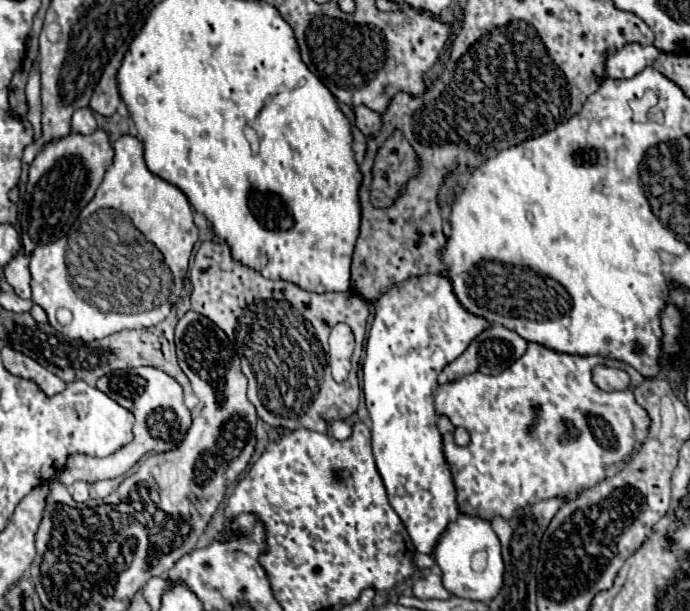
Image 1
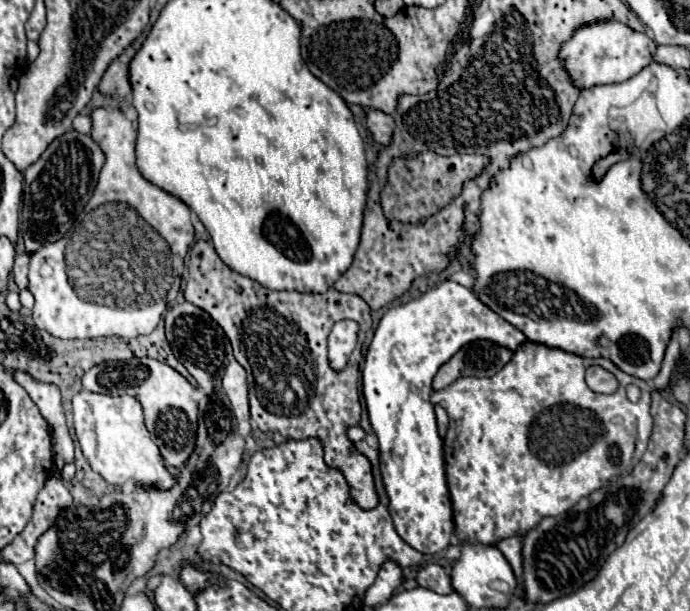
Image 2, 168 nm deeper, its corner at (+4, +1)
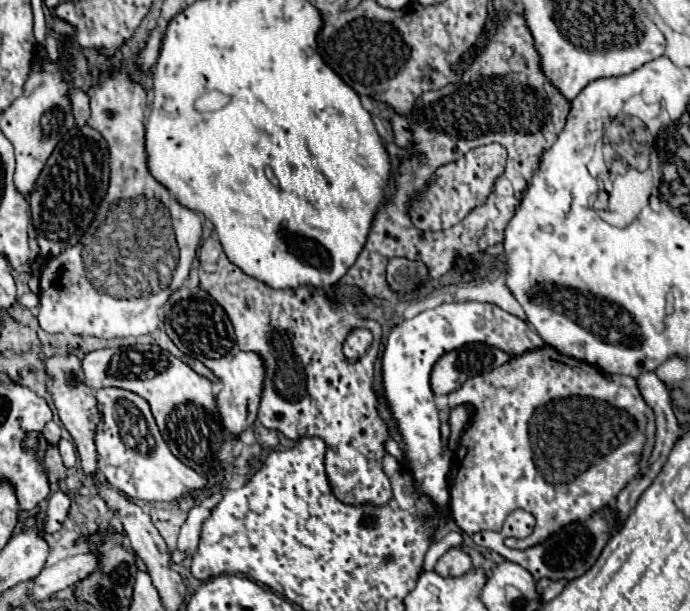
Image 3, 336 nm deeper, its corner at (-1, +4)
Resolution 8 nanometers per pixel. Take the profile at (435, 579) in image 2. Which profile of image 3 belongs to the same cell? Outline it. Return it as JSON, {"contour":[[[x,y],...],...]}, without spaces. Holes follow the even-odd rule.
{"contour":[[[460,547],[448,549],[436,563],[436,571],[444,577],[458,577],[464,575],[472,567],[472,559]]]}

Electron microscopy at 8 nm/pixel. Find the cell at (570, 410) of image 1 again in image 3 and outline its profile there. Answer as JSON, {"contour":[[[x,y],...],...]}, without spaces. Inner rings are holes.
{"contour":[[[546,345],[546,347],[542,347],[542,349],[534,349],[534,351],[528,351],[528,353],[524,353],[524,355],[518,355],[518,357],[512,357],[512,359],[510,359],[510,361],[508,361],[508,363],[504,363],[504,365],[502,365],[502,367],[498,367],[498,369],[494,369],[494,371],[488,371],[488,373],[482,373],[482,375],[476,375],[476,377],[472,377],[472,379],[468,379],[468,381],[466,381],[466,383],[464,383],[464,385],[462,385],[462,387],[460,387],[460,389],[458,389],[458,391],[452,391],[452,393],[450,393],[450,395],[448,395],[448,397],[450,397],[450,407],[456,407],[456,405],[460,405],[460,403],[470,403],[470,405],[472,405],[472,407],[474,407],[474,417],[472,417],[472,423],[470,423],[470,427],[468,427],[468,429],[466,429],[466,433],[464,433],[464,435],[462,435],[462,439],[460,439],[460,445],[458,445],[458,449],[456,449],[456,453],[454,453],[454,457],[452,457],[452,467],[450,467],[450,475],[448,475],[448,481],[450,481],[450,509],[452,509],[452,515],[454,515],[454,521],[456,521],[456,525],[458,525],[458,527],[460,527],[460,529],[462,529],[462,531],[464,531],[464,533],[466,533],[466,535],[474,535],[474,533],[478,533],[478,531],[500,531],[500,529],[502,529],[502,523],[504,523],[504,519],[506,519],[506,517],[508,517],[508,515],[510,515],[510,513],[512,513],[512,511],[516,511],[516,509],[524,509],[524,511],[528,511],[528,513],[532,513],[532,515],[534,515],[534,519],[536,519],[536,525],[534,525],[534,531],[532,531],[532,535],[528,535],[528,537],[524,537],[524,539],[514,539],[514,537],[510,537],[510,539],[504,539],[504,543],[506,543],[506,545],[508,545],[508,547],[512,547],[512,549],[528,549],[528,547],[534,547],[534,545],[536,545],[536,543],[544,543],[544,539],[548,539],[548,535],[552,535],[552,531],[560,531],[560,527],[566,527],[566,525],[568,525],[568,523],[574,523],[574,521],[576,521],[576,519],[588,519],[588,515],[592,515],[592,511],[600,511],[600,507],[608,507],[608,505],[610,505],[610,503],[612,503],[612,501],[614,501],[614,499],[616,499],[616,495],[618,495],[618,493],[620,493],[620,491],[622,491],[622,489],[624,489],[624,487],[626,487],[626,485],[628,485],[628,483],[630,483],[630,481],[632,481],[632,479],[634,479],[634,477],[636,477],[636,473],[638,473],[638,466],[639,466],[639,467],[640,467],[640,469],[643,469],[643,468],[645,468],[645,467],[646,467],[646,466],[647,466],[647,464],[645,464],[645,463],[648,463],[648,460],[649,460],[649,458],[650,458],[650,456],[651,456],[651,453],[652,453],[652,450],[653,450],[653,448],[654,448],[654,444],[655,444],[655,432],[656,432],[656,424],[655,424],[655,416],[654,416],[654,427],[650,427],[650,429],[654,429],[654,431],[650,431],[650,429],[646,429],[646,421],[648,421],[648,419],[646,419],[646,415],[644,415],[644,409],[646,409],[646,405],[647,405],[647,404],[646,404],[646,403],[645,403],[645,401],[644,401],[644,400],[643,400],[643,398],[642,398],[642,395],[640,395],[640,391],[638,391],[638,385],[636,385],[636,381],[634,381],[634,379],[632,379],[632,377],[620,377],[620,375],[612,375],[612,379],[606,379],[606,377],[604,377],[604,375],[602,375],[602,373],[600,373],[600,369],[596,369],[596,367],[592,367],[592,365],[588,365],[588,363],[582,363],[582,361],[576,361],[576,359],[572,359],[572,357],[564,357],[564,355],[560,355],[560,353],[558,353],[558,351],[556,351],[556,349],[552,349],[552,347],[548,347],[548,345]]]}

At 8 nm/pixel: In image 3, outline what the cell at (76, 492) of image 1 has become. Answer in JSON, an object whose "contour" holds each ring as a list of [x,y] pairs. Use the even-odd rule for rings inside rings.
{"contour":[[[60,439],[58,441],[58,451],[64,459],[64,465],[66,467],[74,467],[76,463],[76,449],[74,449],[74,443],[72,441],[66,441],[66,439]]]}

